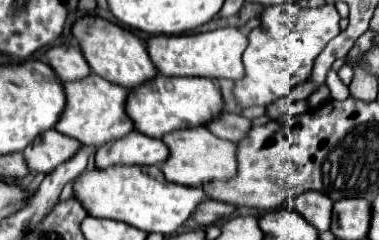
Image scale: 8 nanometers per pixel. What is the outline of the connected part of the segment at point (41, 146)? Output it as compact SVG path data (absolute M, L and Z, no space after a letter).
M49 130L43 132L43 136L37 136L37 140L33 140L25 150L25 162L33 172L43 172L49 174L51 170L55 170L63 160L69 160L77 150L79 150L79 142L75 142L69 136L63 136L61 132Z

